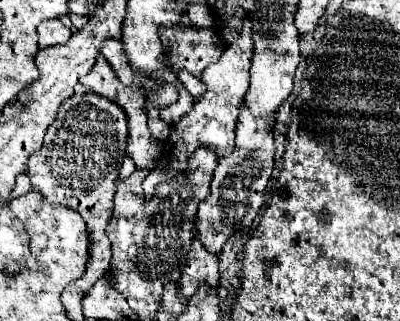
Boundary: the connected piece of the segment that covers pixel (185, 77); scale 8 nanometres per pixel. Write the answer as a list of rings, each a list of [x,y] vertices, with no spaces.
[[[180,70],[180,82],[184,84],[184,88],[190,92],[190,96],[192,96],[194,100],[198,100],[200,96],[204,96],[204,82],[202,82],[200,78],[192,76],[190,72]]]

